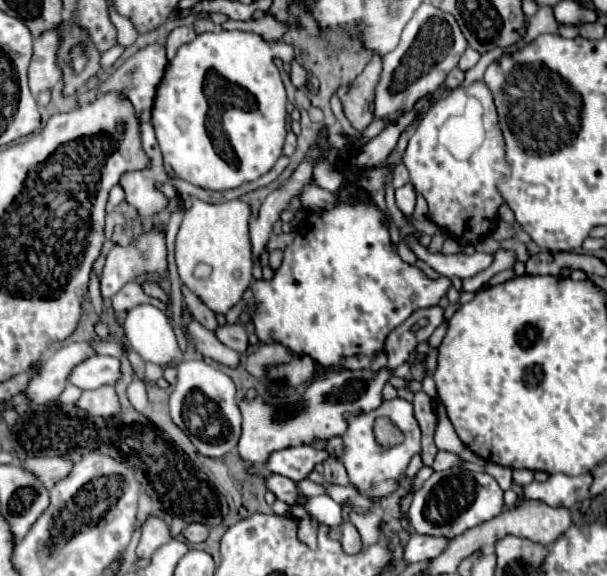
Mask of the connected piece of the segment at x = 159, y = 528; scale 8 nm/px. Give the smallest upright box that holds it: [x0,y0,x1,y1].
[136,515,174,557]

